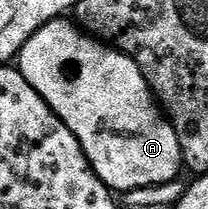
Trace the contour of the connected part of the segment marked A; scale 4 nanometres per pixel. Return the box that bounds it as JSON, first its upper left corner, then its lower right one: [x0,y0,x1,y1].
[19,17,183,193]

